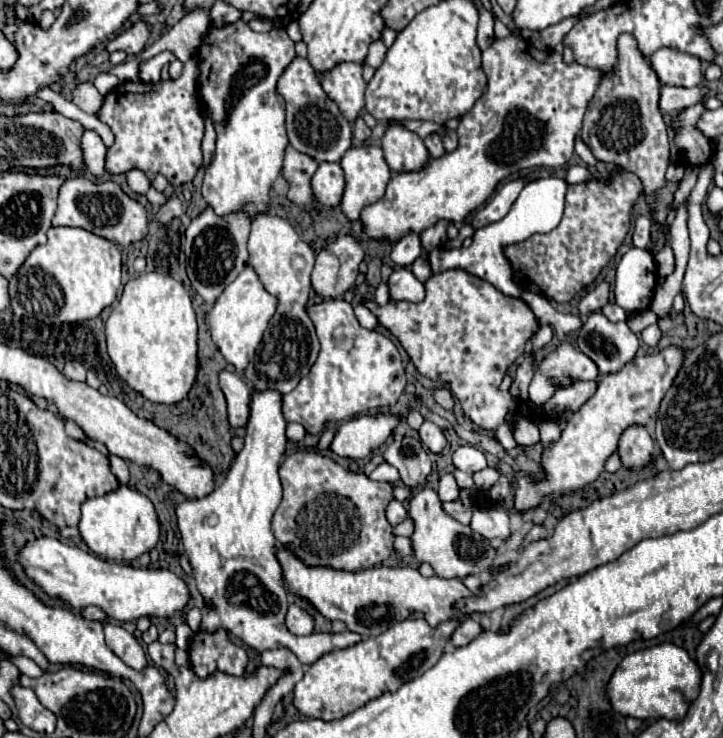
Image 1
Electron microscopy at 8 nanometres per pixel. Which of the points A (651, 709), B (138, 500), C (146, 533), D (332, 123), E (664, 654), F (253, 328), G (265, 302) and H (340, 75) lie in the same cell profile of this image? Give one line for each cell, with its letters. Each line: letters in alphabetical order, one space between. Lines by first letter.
A E
B C
D
F G
H

